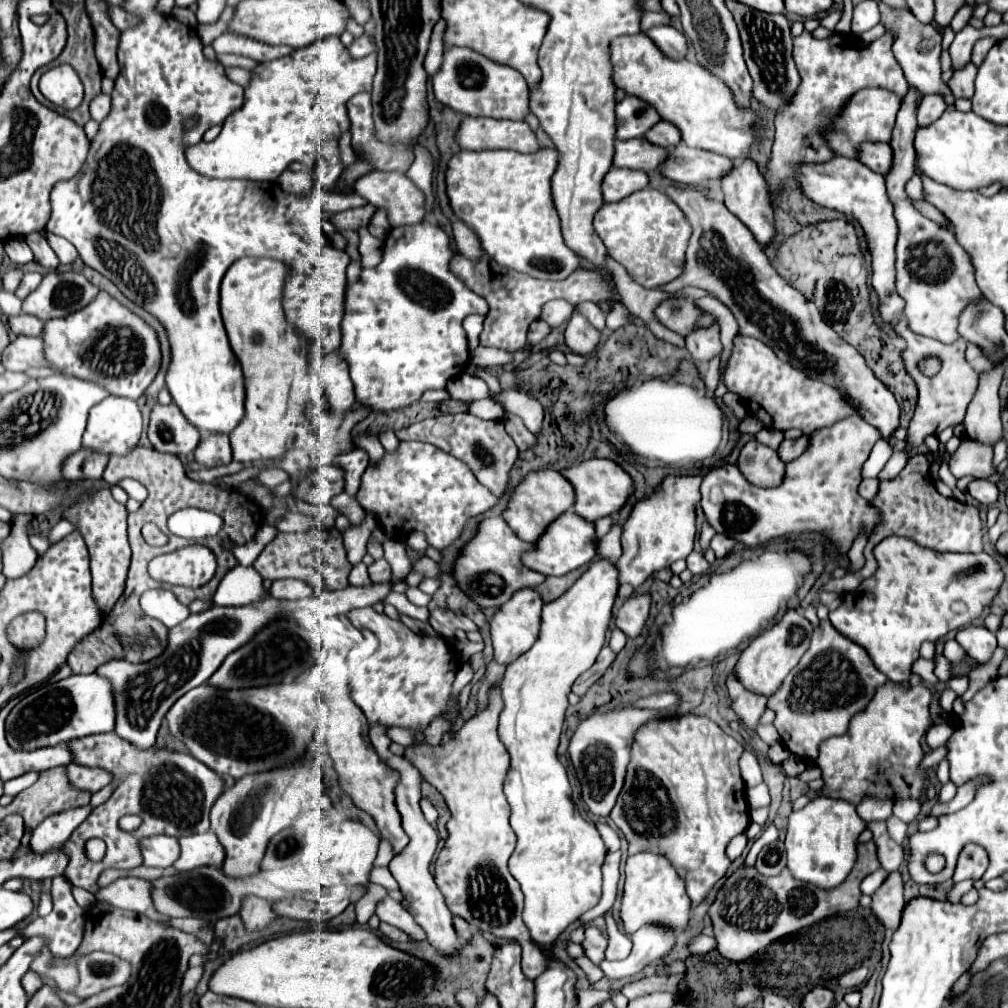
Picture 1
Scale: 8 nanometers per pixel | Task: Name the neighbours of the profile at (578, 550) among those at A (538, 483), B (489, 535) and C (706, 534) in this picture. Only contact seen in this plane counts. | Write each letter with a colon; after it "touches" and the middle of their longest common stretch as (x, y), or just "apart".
A: touches (551, 523)
B: touches (529, 566)
C: apart

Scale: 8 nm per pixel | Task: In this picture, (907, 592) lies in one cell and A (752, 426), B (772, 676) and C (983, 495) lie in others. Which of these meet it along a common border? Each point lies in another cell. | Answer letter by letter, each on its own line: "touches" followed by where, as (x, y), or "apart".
A: apart
B: apart
C: apart

